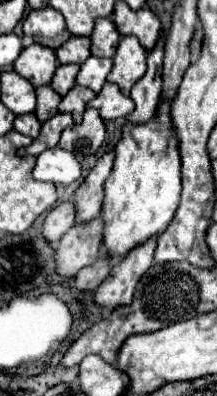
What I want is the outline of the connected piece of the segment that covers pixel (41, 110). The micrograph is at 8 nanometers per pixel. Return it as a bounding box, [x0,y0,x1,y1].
[35,86,61,122]

